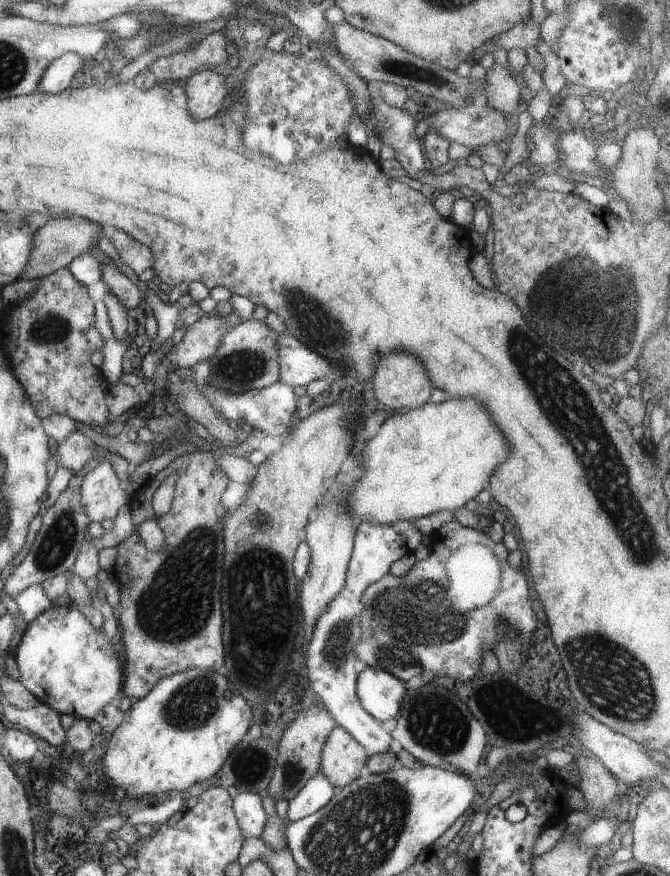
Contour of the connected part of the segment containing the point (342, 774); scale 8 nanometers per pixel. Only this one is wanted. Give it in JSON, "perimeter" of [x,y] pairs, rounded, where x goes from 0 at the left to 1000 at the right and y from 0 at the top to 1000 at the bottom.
{"perimeter":[[[506,828],[497,829],[488,839],[478,861],[478,880],[488,893],[501,902],[512,900],[516,895],[527,893],[536,887],[539,874],[546,871],[546,861],[542,853]]]}

